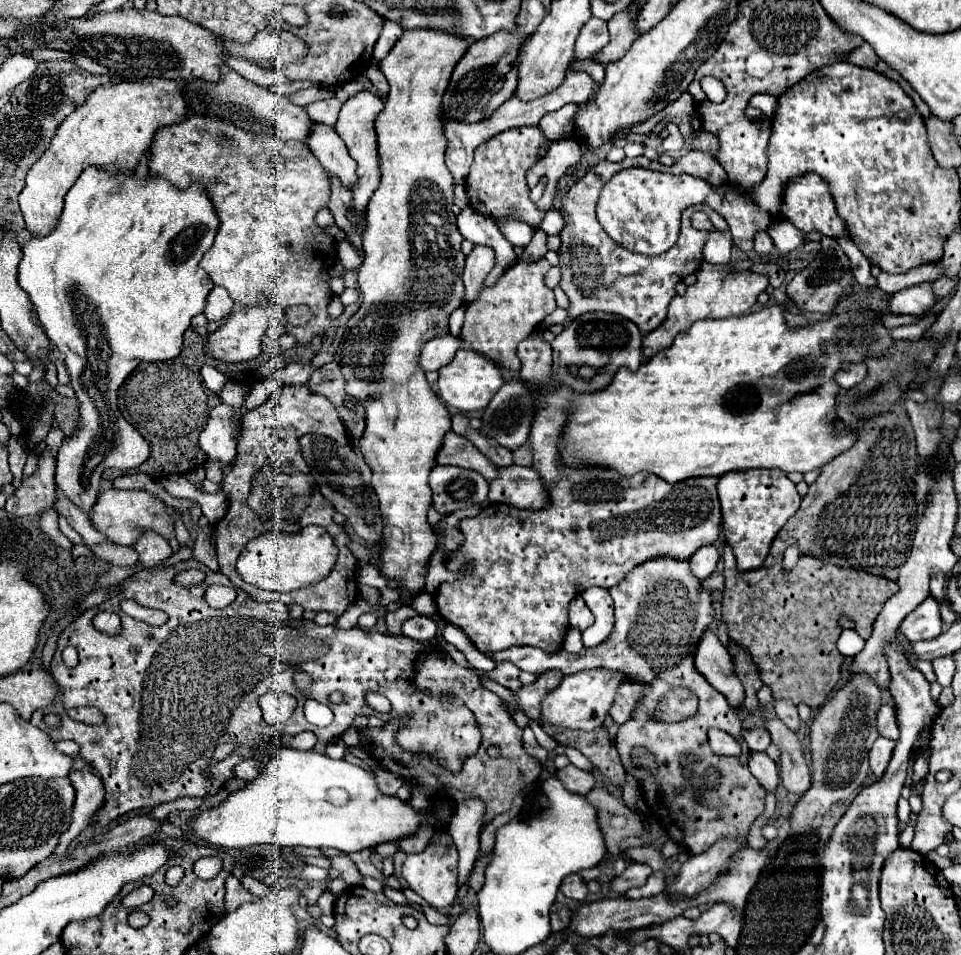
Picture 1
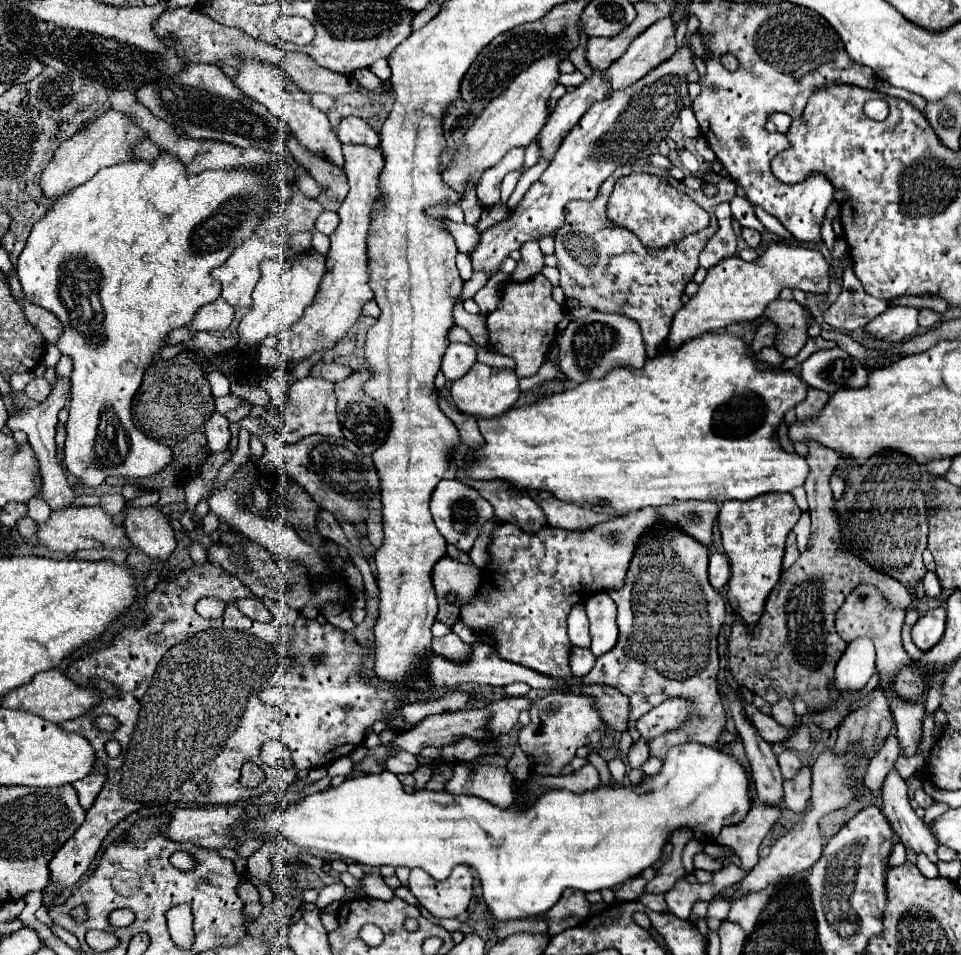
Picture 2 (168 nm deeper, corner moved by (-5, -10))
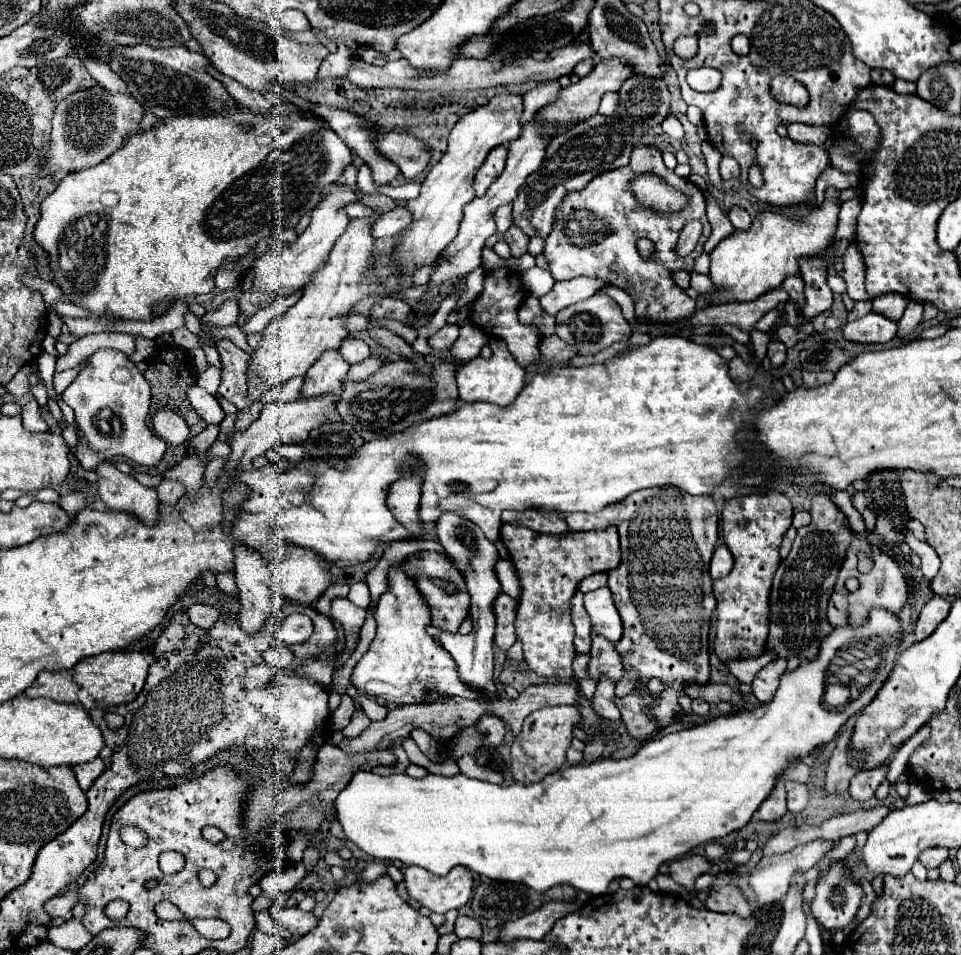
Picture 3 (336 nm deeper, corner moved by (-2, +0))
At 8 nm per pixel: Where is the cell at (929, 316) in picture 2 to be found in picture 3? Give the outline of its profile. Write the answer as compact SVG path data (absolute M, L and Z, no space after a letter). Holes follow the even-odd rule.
M916 300L908 302L908 308L906 308L906 312L898 324L898 338L906 338L916 330L916 326L920 324L922 312L924 312L924 308L920 302L916 302Z

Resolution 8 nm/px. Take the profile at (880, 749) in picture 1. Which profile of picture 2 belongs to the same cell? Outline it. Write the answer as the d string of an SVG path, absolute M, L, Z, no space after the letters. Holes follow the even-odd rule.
M893 768L881 786L883 798L883 814L891 822L897 838L905 844L905 848L913 852L923 852L929 856L931 862L937 862L937 842L929 828L925 828L923 820L917 818L913 808L909 806L907 786L899 772Z

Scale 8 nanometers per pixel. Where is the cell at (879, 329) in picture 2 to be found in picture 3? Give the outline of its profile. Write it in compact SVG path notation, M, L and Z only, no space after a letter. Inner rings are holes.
M870 312L864 318L848 322L842 328L842 336L844 340L856 344L886 344L896 336L896 328L898 328L896 322L876 312Z

